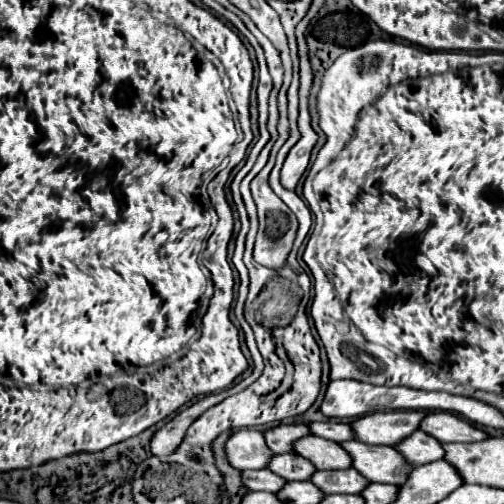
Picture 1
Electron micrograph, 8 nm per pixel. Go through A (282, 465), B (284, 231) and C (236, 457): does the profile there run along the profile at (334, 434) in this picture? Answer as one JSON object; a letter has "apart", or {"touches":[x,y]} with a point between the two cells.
{"A":"apart","B":"apart","C":"apart"}

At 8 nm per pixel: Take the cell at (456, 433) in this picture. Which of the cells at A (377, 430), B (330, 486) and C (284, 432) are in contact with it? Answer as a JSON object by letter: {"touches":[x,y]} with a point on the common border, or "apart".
{"A":{"touches":[421,420]},"B":"apart","C":"apart"}

